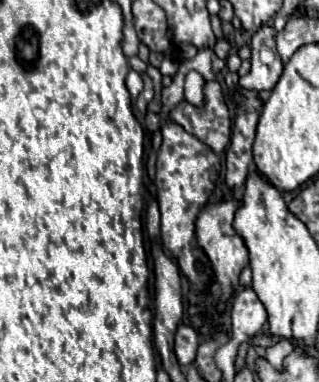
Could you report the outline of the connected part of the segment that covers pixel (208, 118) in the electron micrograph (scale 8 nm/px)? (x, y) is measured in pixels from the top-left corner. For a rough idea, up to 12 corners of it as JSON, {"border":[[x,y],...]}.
{"border":[[217,82],[205,84],[205,108],[181,102],[169,120],[221,154],[231,112]]}

